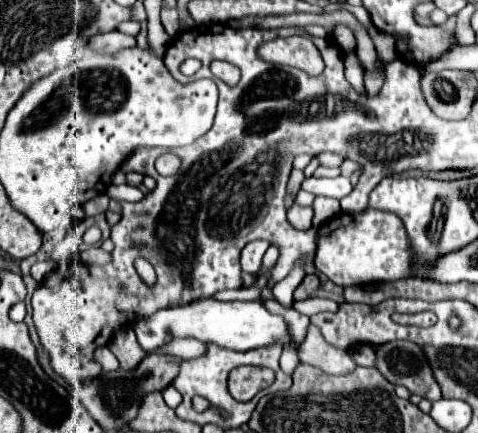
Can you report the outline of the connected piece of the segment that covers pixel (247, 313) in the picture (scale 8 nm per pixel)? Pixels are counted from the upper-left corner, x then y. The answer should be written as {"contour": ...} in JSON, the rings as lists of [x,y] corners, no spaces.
{"contour":[[[199,299],[183,307],[161,309],[153,317],[137,321],[133,325],[137,341],[145,351],[151,351],[175,337],[195,337],[203,343],[217,343],[233,351],[249,351],[257,347],[281,345],[283,349],[293,343],[289,325],[281,315],[271,313],[263,301],[213,301]]]}

